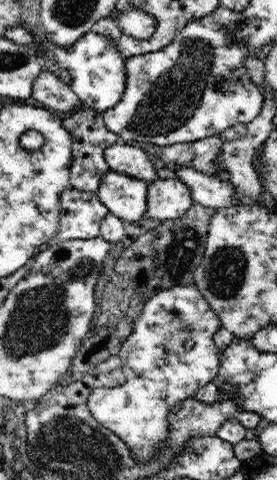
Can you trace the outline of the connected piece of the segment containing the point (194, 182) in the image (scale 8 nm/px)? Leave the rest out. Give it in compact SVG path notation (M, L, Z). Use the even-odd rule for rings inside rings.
M178 167L175 173L177 178L190 189L191 197L197 203L217 210L239 204L239 200L233 198L233 184L226 177L210 176L190 167Z

